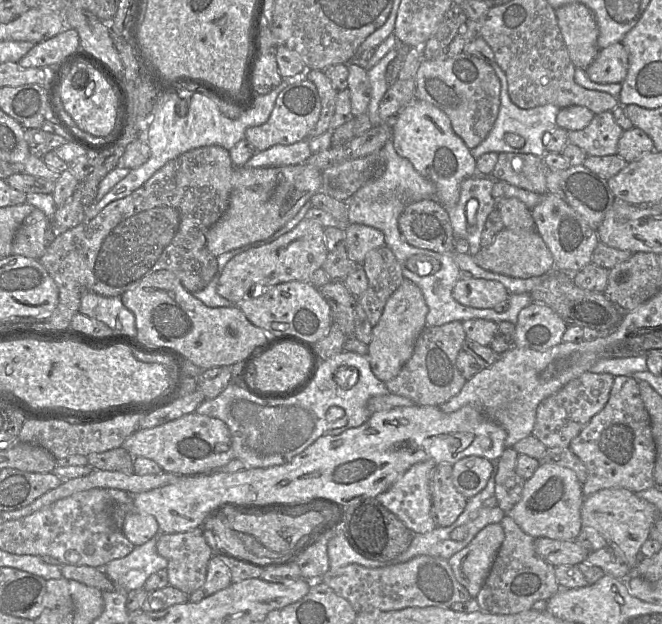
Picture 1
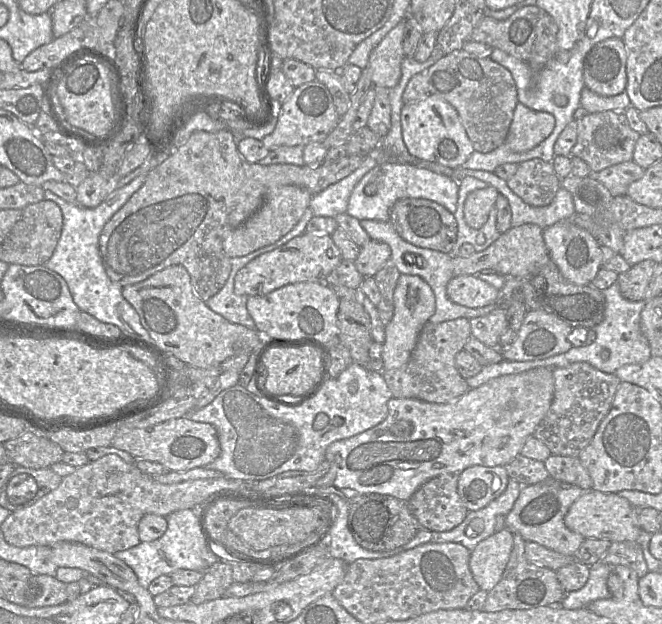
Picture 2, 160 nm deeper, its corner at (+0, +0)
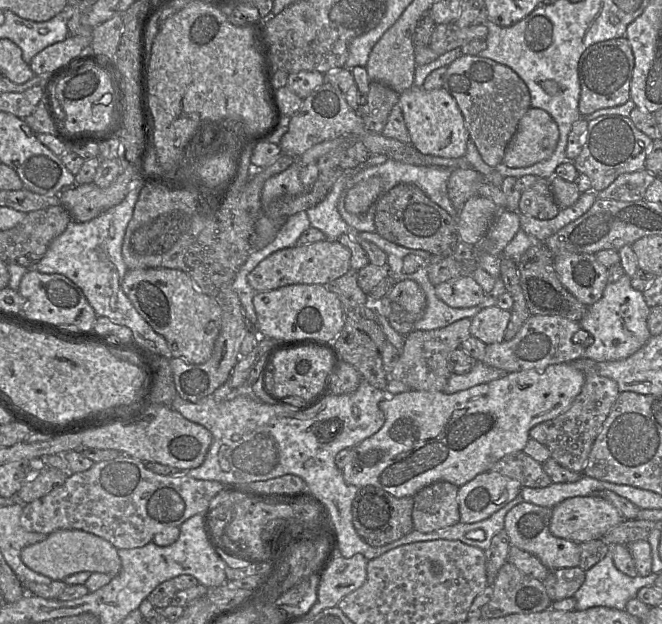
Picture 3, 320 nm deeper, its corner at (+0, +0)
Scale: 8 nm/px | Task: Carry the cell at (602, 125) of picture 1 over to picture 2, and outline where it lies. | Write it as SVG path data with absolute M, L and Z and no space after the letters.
M601 111L587 114L577 121L577 140L571 155L585 161L592 173L622 162L631 161L640 134L632 130L621 111Z

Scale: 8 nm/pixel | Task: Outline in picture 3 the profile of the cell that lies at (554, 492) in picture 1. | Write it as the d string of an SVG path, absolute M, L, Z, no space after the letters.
M521 502L513 507L504 520L506 531L512 546L536 556L550 571L560 568L574 568L580 562L580 545L574 541L558 538L549 529L552 509Z

